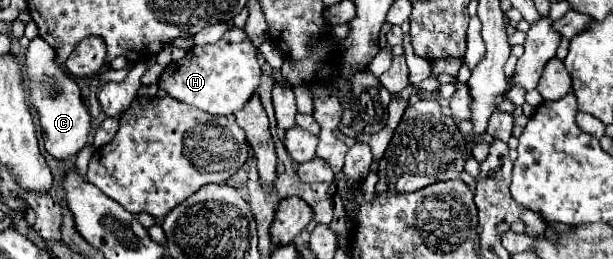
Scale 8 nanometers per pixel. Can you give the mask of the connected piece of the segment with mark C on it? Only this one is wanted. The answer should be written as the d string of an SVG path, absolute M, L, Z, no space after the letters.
M35 37L27 47L25 73L31 83L31 103L37 109L43 127L45 151L55 159L67 159L71 155L77 155L87 143L91 117L81 101L81 91L77 83L63 69L57 67L55 51L41 37Z

